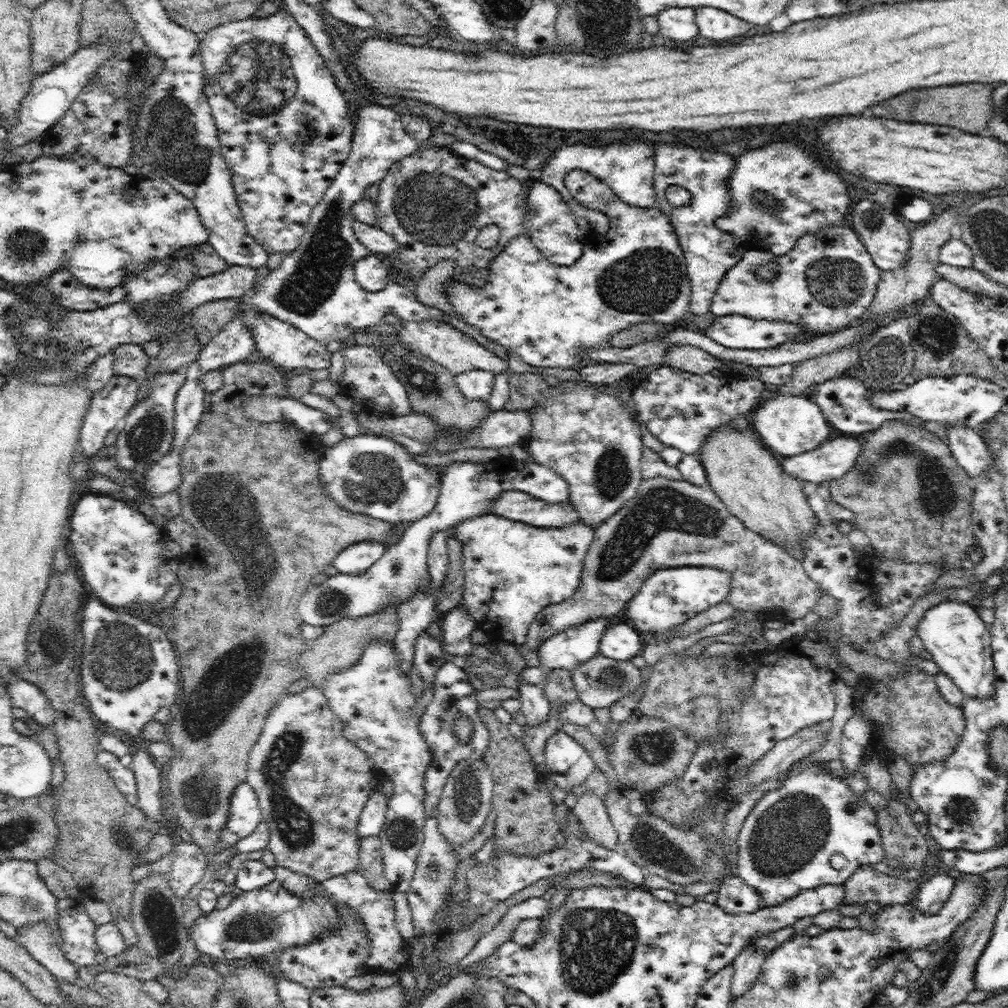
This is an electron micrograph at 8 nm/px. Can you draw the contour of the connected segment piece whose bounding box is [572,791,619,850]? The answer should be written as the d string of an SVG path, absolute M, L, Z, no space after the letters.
M587 791L578 798L572 813L581 822L587 836L596 844L609 850L617 848L618 831L614 828L605 802L600 797Z

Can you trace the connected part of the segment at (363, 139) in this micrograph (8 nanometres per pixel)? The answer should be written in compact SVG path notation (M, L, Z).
M356 94L356 98L358 98L358 104L360 104L362 108L360 108L360 112L356 112L355 114L355 129L351 144L351 150L350 154L348 155L348 158L346 158L344 164L342 164L342 168L340 168L338 174L336 174L334 180L326 189L326 192L322 197L322 200L320 200L320 202L313 208L312 214L309 218L309 223L305 228L306 232L304 234L304 237L302 238L300 246L298 246L298 249L295 252L292 252L290 255L286 255L286 257L283 259L282 264L280 264L280 268L278 268L278 270L274 270L273 272L270 271L270 273L266 277L266 280L264 280L262 286L254 290L254 292L248 297L250 307L252 307L254 311L258 311L258 313L266 313L266 315L272 316L278 320L282 320L290 325L295 325L299 328L300 331L306 333L308 336L311 336L318 342L325 345L327 345L329 342L332 342L332 340L344 341L346 340L346 338L348 338L348 336L355 336L355 334L358 331L365 329L366 327L384 324L384 317L387 314L399 316L403 322L416 321L420 323L424 321L444 321L445 317L443 312L441 312L439 309L428 307L424 304L421 304L417 300L416 294L414 293L414 289L390 288L386 292L372 294L365 288L360 287L358 282L356 281L353 267L355 266L358 260L371 256L372 253L368 251L357 240L356 236L354 235L354 225L352 224L354 224L355 218L354 213L352 213L352 204L354 202L358 202L358 200L364 199L364 194L366 194L366 188L372 186L372 184L382 182L382 180L384 180L384 176L388 174L388 170L393 165L393 163L397 163L398 160L402 160L405 156L410 156L410 154L412 154L412 152L416 149L416 144L414 144L414 140L410 142L410 140L408 140L408 136L406 136L406 132L404 132L404 124L400 122L400 114L396 114L396 112L394 112L394 110L390 110L390 108L384 108L384 106L378 106L378 104L370 104L370 102L366 100L366 98L360 98L358 94Z

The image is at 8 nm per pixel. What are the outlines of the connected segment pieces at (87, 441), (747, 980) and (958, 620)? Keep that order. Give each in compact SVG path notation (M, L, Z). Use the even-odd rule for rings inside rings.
M115 374L103 390L93 394L80 431L79 448L84 455L91 459L102 455L105 446L104 438L108 436L110 430L119 428L125 416L128 416L136 402L139 386L140 380Z
M746 946L739 952L733 962L733 977L731 980L731 996L734 997L734 1000L740 998L742 994L746 994L754 984L766 957L764 951L756 951L754 947Z
M942 601L928 608L916 626L924 648L933 656L948 678L970 698L990 698L994 694L994 661L992 660L991 630L982 622L978 608L956 601Z

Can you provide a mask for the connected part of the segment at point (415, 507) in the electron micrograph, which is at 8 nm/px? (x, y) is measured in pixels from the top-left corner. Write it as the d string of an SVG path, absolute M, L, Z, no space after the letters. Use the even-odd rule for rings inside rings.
M362 435L344 437L338 443L325 447L319 462L321 485L344 510L370 516L395 525L405 525L427 516L436 506L441 487L441 470L428 468L419 463L406 447L382 435Z

